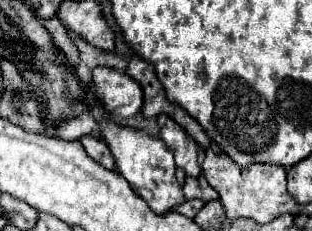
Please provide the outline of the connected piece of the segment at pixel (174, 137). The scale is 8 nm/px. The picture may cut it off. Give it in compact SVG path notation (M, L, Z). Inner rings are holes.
M157 116L157 122L161 128L159 136L165 140L167 148L175 154L177 166L183 168L187 176L197 178L201 172L197 162L197 152L199 152L197 142L193 142L191 136L171 116Z

